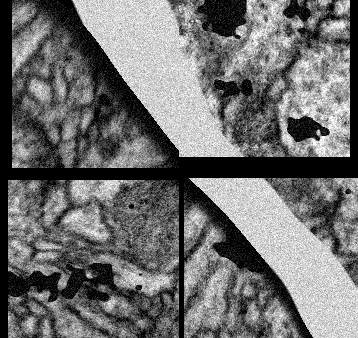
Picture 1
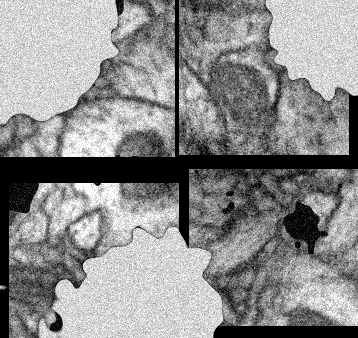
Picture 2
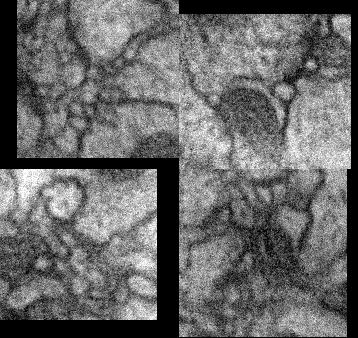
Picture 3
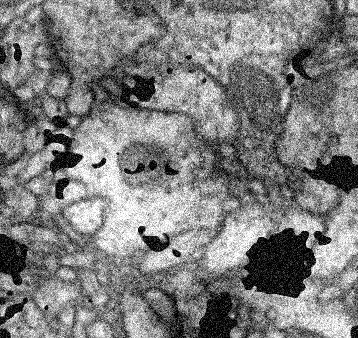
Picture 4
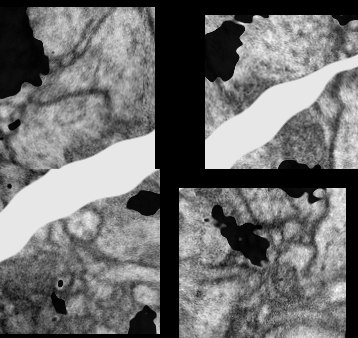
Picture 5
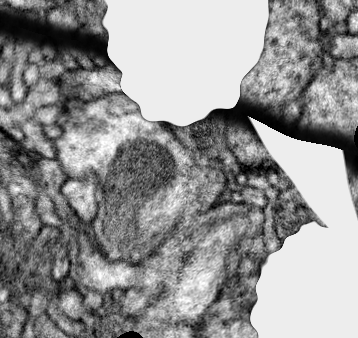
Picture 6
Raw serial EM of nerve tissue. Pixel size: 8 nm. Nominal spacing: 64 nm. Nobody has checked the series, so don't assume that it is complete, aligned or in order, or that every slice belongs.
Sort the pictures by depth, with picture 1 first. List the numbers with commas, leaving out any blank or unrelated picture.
1, 6, 5, 3, 2, 4

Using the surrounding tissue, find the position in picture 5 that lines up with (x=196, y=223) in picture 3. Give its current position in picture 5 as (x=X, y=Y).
(x=213, y=263)

